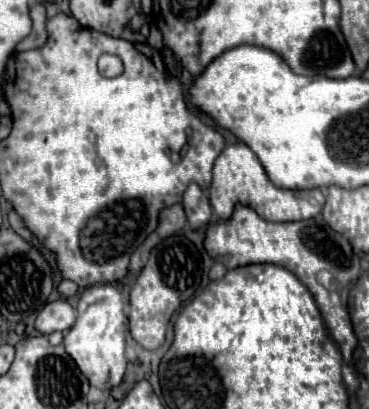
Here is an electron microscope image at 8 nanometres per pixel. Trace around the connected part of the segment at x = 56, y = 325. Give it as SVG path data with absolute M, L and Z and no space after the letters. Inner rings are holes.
M56 300L56 302L48 302L42 310L40 310L40 314L38 314L38 318L36 318L36 330L40 332L40 334L52 334L52 332L64 332L64 330L68 330L72 324L74 324L74 320L76 320L76 312L74 312L74 308L66 302L66 300Z

